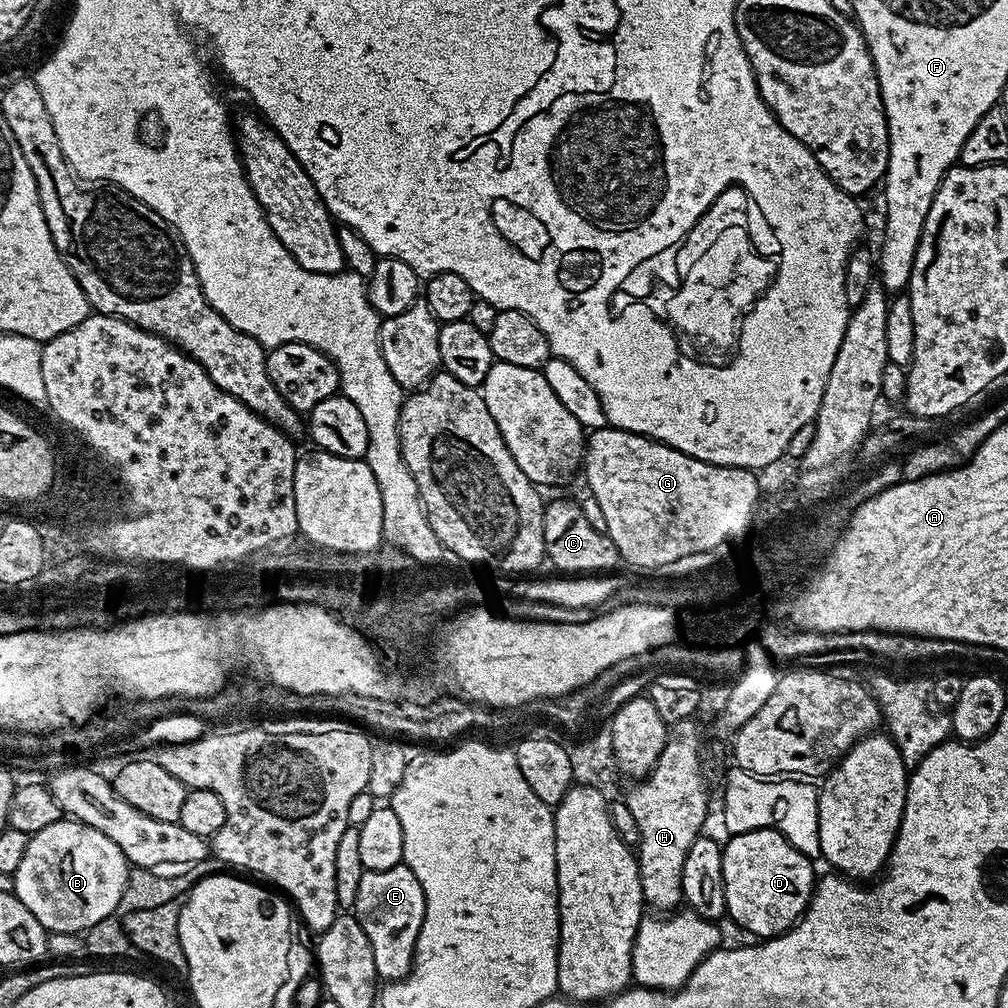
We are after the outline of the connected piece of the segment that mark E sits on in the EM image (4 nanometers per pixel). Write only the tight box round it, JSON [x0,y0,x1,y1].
[354,862,424,982]

